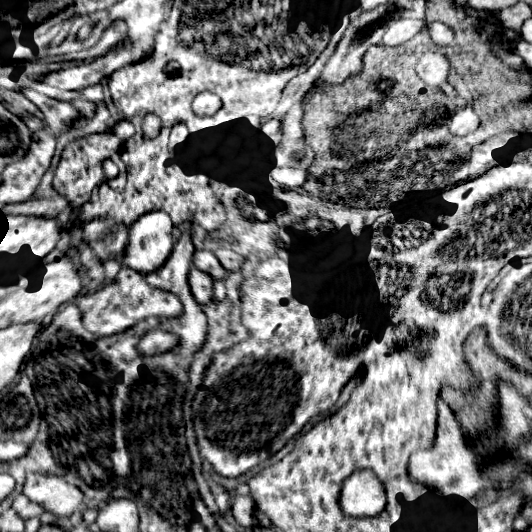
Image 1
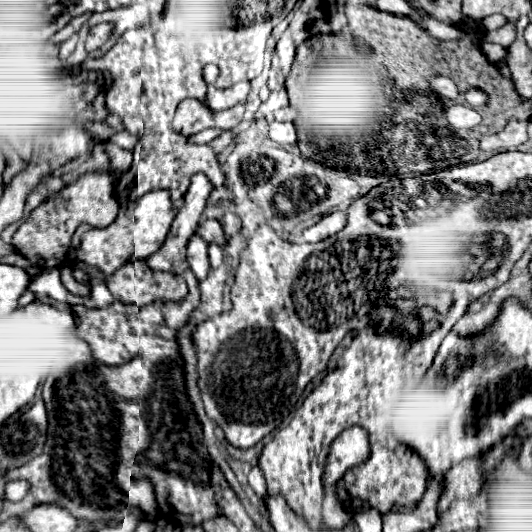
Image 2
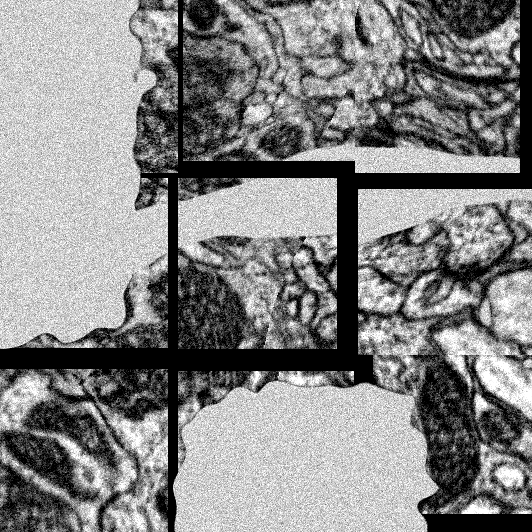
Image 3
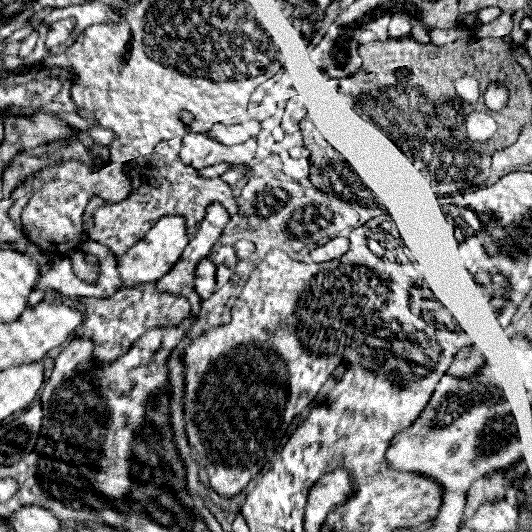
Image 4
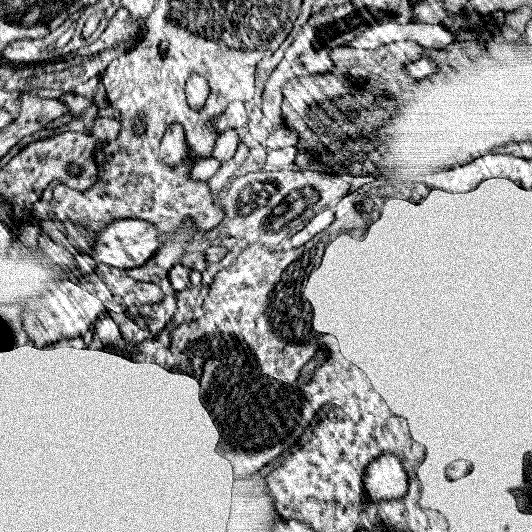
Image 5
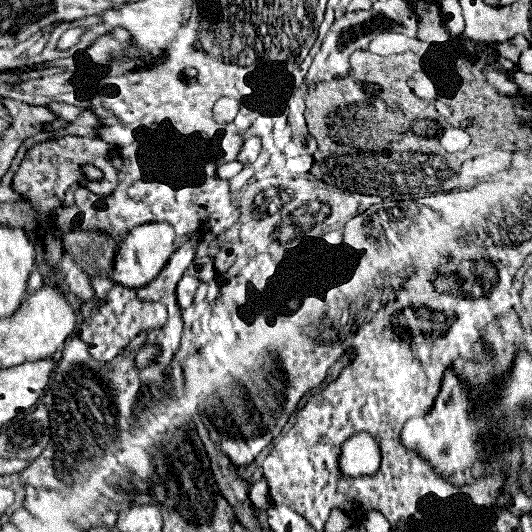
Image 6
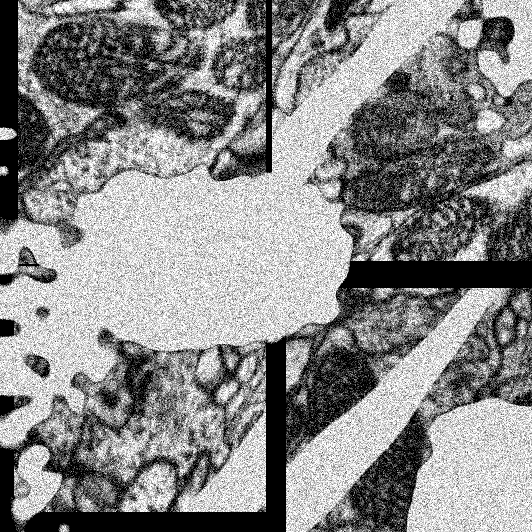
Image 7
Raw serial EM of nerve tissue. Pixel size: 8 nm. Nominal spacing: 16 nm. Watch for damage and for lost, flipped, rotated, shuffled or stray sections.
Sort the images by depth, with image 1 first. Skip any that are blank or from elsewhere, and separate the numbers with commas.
1, 6, 5, 7, 2, 4, 3

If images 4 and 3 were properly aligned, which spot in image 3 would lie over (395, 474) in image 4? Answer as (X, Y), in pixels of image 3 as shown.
(129, 494)

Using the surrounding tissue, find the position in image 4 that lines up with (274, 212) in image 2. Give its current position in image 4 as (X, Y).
(285, 236)

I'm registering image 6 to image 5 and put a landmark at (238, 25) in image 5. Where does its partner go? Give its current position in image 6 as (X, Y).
(270, 46)

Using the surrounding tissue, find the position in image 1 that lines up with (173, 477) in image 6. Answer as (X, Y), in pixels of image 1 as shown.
(150, 473)

